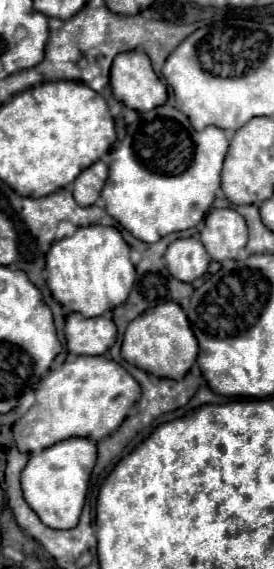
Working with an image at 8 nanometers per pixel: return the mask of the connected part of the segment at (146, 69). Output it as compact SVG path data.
M142 50L122 52L114 58L110 86L114 98L136 112L154 110L166 102L166 86L160 82L150 66L150 58Z

